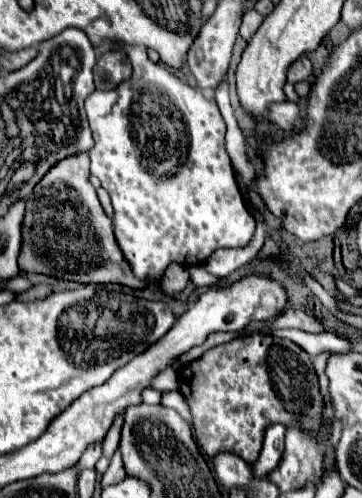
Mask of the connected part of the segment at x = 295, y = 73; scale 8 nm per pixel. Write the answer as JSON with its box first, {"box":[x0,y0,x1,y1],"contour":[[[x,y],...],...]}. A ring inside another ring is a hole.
{"box":[286,56,312,84],"contour":[[[304,56],[302,60],[296,60],[296,64],[292,64],[288,68],[288,74],[286,74],[286,80],[290,84],[296,84],[296,82],[302,82],[302,80],[308,80],[312,76],[312,64],[310,60]]]}

